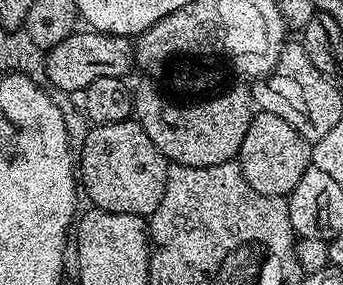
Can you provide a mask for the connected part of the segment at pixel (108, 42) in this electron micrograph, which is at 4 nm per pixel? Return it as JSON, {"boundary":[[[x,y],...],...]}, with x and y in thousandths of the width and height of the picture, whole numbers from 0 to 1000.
{"boundary":[[[265,102],[224,105],[131,189],[122,239],[125,274],[140,274],[175,319],[242,326],[286,270],[362,277],[370,249],[391,235],[391,151],[367,123],[312,123]]]}

